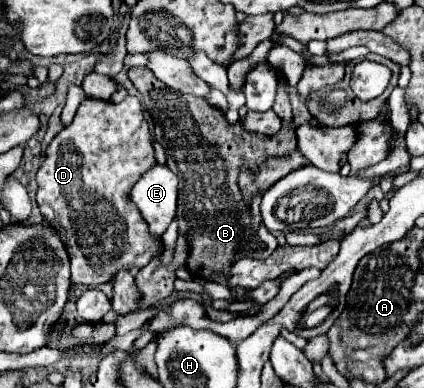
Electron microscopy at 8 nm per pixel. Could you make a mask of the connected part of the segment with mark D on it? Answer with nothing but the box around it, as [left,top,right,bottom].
[37,95,163,287]

